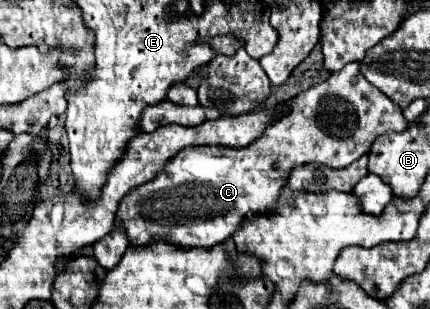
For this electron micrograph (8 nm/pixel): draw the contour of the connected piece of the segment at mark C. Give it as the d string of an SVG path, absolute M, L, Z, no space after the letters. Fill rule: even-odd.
M347 64L339 72L333 72L325 82L291 98L285 106L285 114L277 114L265 128L259 140L243 148L229 146L189 146L171 158L165 168L147 184L131 190L115 212L115 224L125 230L129 246L147 246L149 242L173 242L181 248L211 248L225 242L233 230L243 222L249 212L271 210L277 202L277 194L285 186L293 168L303 164L321 164L329 168L345 168L357 158L369 154L371 144L385 132L401 132L409 126L403 110L387 98L379 88L371 86L359 72L359 64Z

